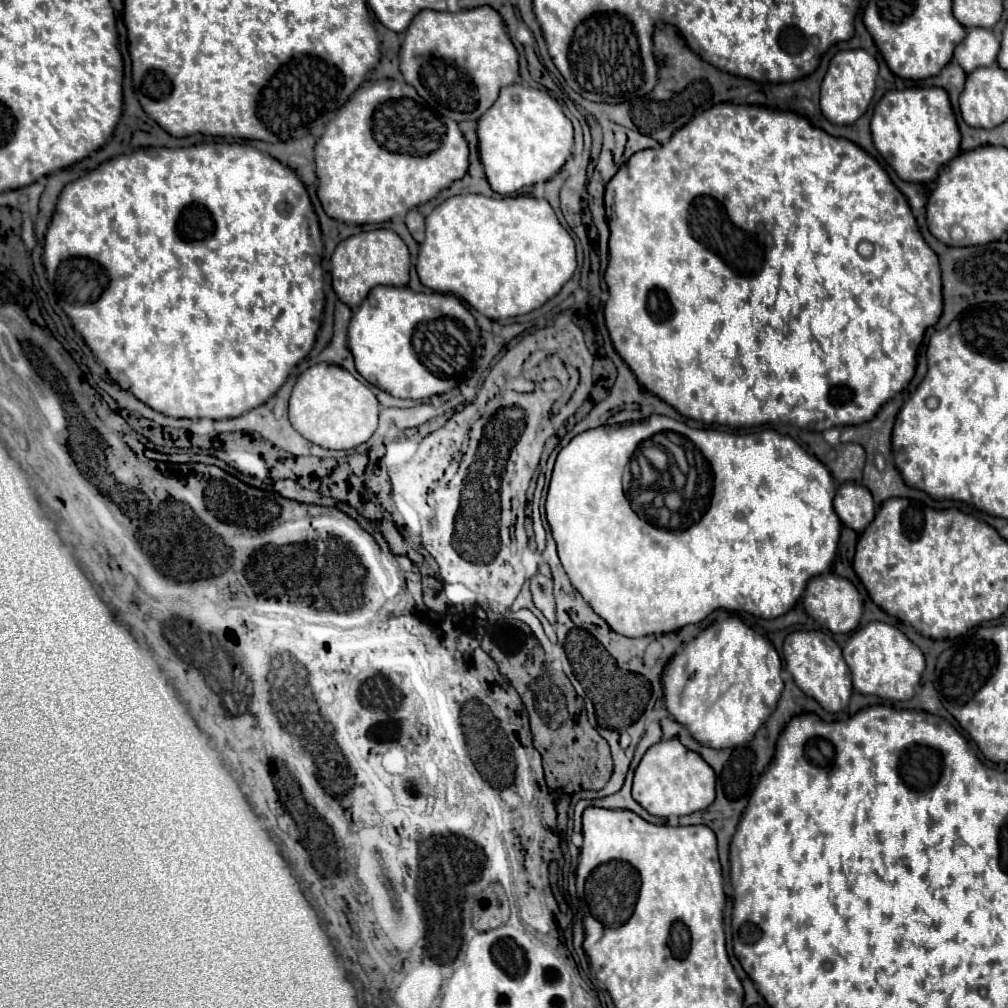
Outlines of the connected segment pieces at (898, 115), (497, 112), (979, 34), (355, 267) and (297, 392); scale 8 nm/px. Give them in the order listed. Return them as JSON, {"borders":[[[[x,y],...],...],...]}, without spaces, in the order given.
{"borders":[[[[906,88],[886,92],[874,108],[870,130],[876,150],[904,182],[926,184],[936,180],[940,166],[960,152],[960,132],[948,92],[942,88]]],[[[520,84],[500,90],[496,104],[478,120],[476,134],[486,180],[490,188],[502,196],[550,180],[566,164],[574,146],[572,122],[560,104],[546,90]]],[[[970,28],[966,38],[956,46],[954,60],[964,68],[964,72],[974,72],[980,66],[996,62],[1000,42],[994,38],[992,30]]],[[[386,228],[360,232],[356,236],[350,236],[342,240],[334,254],[332,254],[332,288],[340,302],[356,310],[364,296],[374,286],[406,286],[408,284],[408,272],[410,272],[410,252],[402,238]]],[[[314,364],[294,384],[288,416],[290,424],[304,438],[329,450],[353,450],[364,444],[378,426],[378,400],[372,390],[348,370],[334,364]]]]}

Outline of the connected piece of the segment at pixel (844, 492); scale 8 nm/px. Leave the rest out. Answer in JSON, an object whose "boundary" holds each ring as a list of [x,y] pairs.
{"boundary":[[[852,482],[838,486],[834,508],[842,524],[852,528],[854,532],[862,532],[872,522],[876,512],[876,506],[868,488]]]}

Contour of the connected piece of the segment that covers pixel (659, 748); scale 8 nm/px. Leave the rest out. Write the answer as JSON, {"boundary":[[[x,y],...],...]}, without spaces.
{"boundary":[[[672,738],[660,740],[644,754],[634,772],[632,798],[652,816],[660,818],[686,816],[698,810],[706,810],[714,802],[716,796],[714,786],[716,776],[712,768],[696,752],[686,750],[676,738]]]}

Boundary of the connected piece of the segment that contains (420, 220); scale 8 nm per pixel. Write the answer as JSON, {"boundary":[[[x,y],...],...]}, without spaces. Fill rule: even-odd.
{"boundary":[[[410,210],[410,212],[406,214],[406,226],[408,226],[412,238],[414,238],[418,244],[422,244],[422,242],[424,242],[424,216],[422,216],[418,210]]]}

